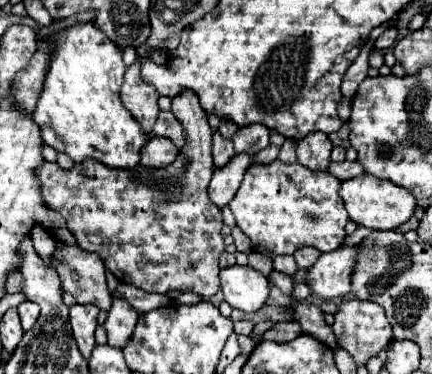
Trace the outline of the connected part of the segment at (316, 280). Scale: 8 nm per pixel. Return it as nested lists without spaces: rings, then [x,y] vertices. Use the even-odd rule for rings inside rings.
[[[360,244],[342,246],[318,258],[318,262],[308,270],[308,280],[306,280],[314,296],[318,296],[320,300],[332,300],[346,296],[350,292],[352,272],[360,250],[358,246]]]

